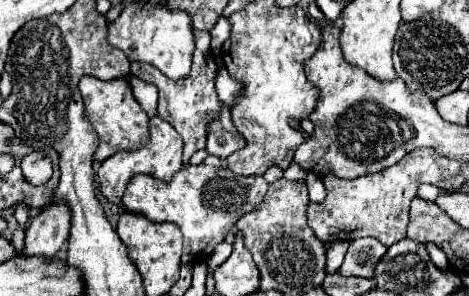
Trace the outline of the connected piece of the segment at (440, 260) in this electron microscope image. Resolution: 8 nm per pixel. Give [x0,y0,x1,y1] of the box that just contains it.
[426,245,448,271]

